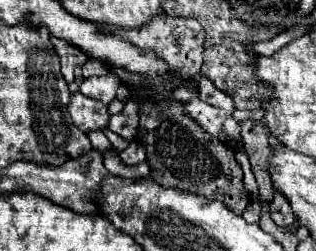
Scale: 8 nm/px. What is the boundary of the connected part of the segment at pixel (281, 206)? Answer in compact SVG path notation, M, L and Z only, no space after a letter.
M275 192L275 202L269 206L271 210L271 218L277 226L287 226L287 228L293 228L295 224L295 218L293 218L293 212L289 210L289 204L285 202L285 198L281 198L277 192Z

